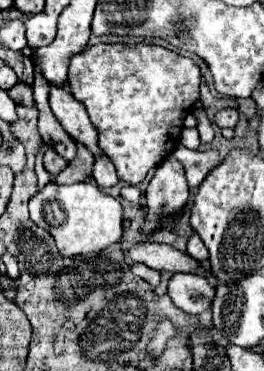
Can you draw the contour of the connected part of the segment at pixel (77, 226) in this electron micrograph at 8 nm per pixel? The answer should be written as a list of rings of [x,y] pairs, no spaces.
[[[48,183],[30,199],[30,219],[46,229],[56,245],[60,255],[88,255],[100,253],[112,243],[122,239],[122,205],[118,199],[110,197],[94,183],[74,183],[74,185],[56,185]]]

